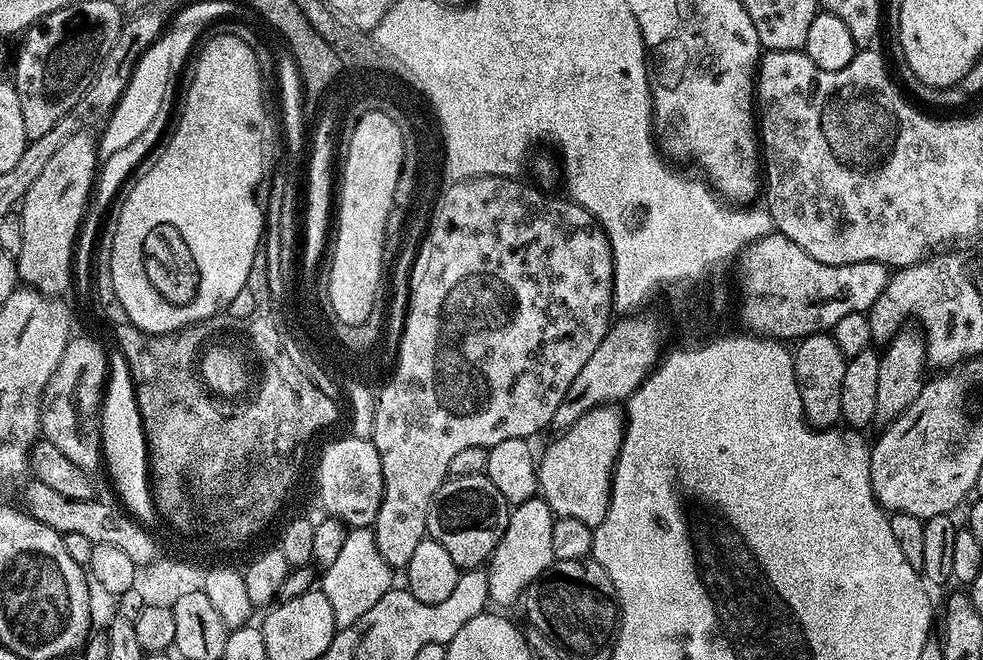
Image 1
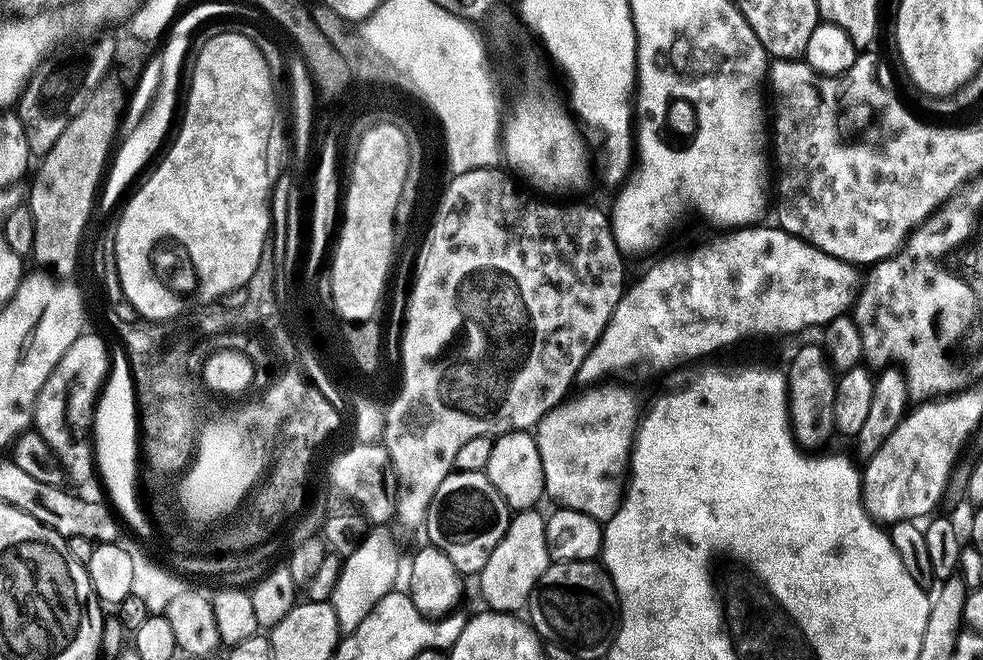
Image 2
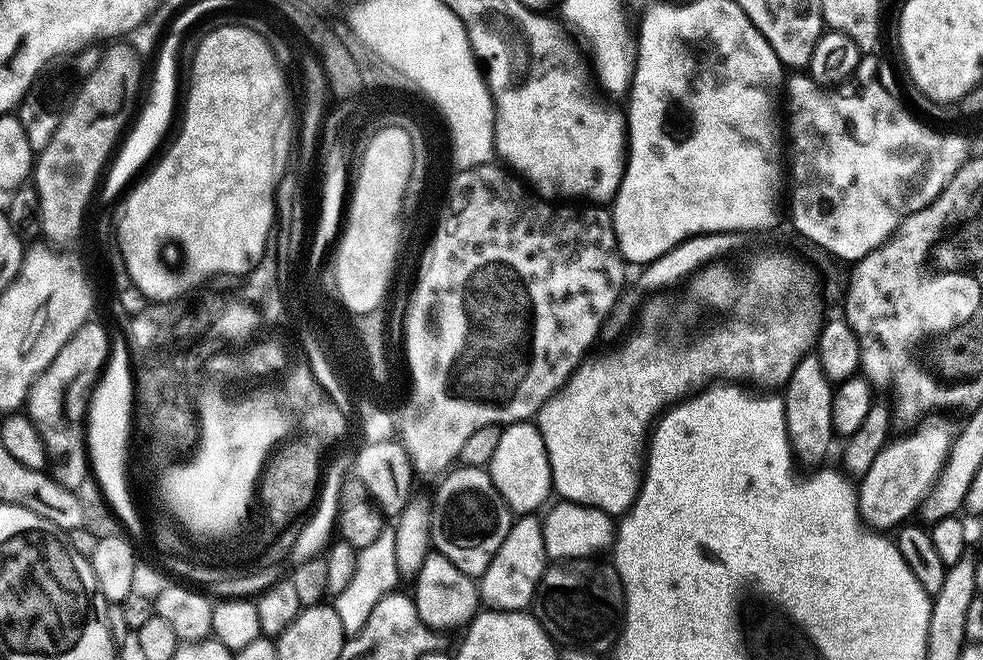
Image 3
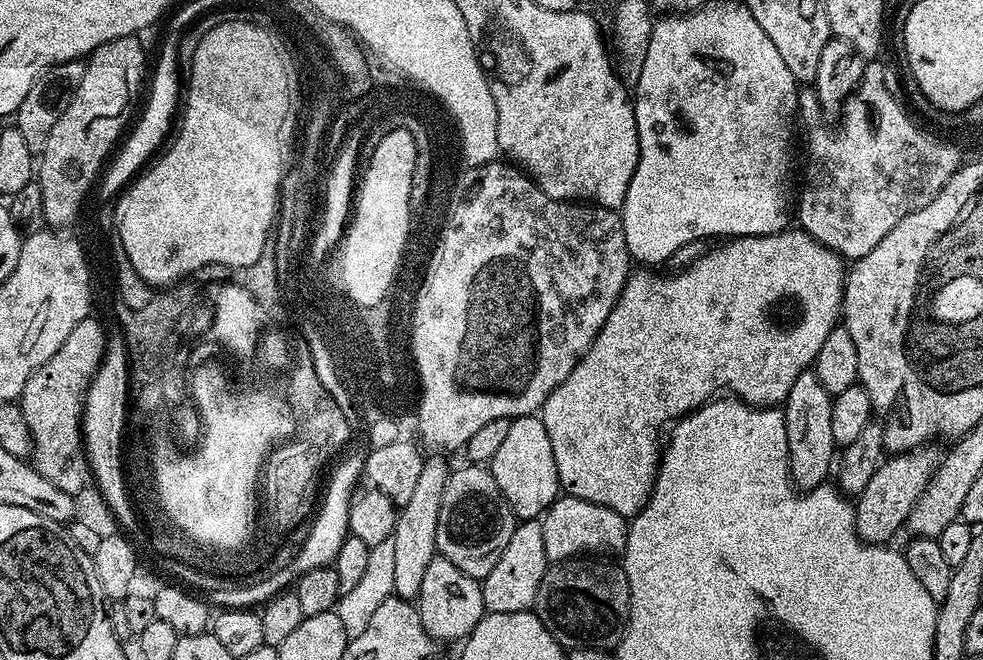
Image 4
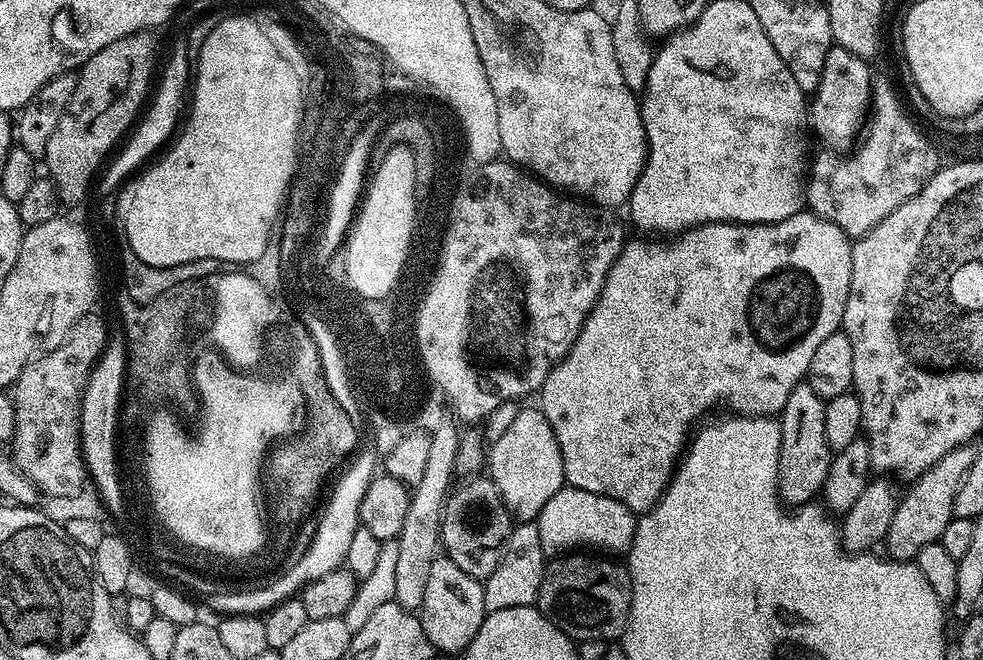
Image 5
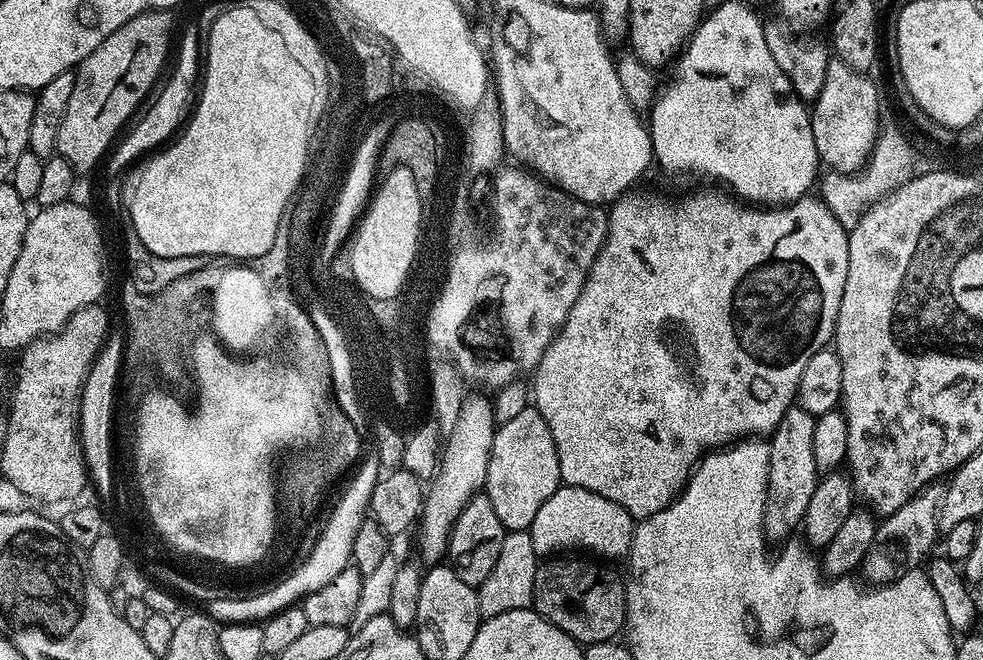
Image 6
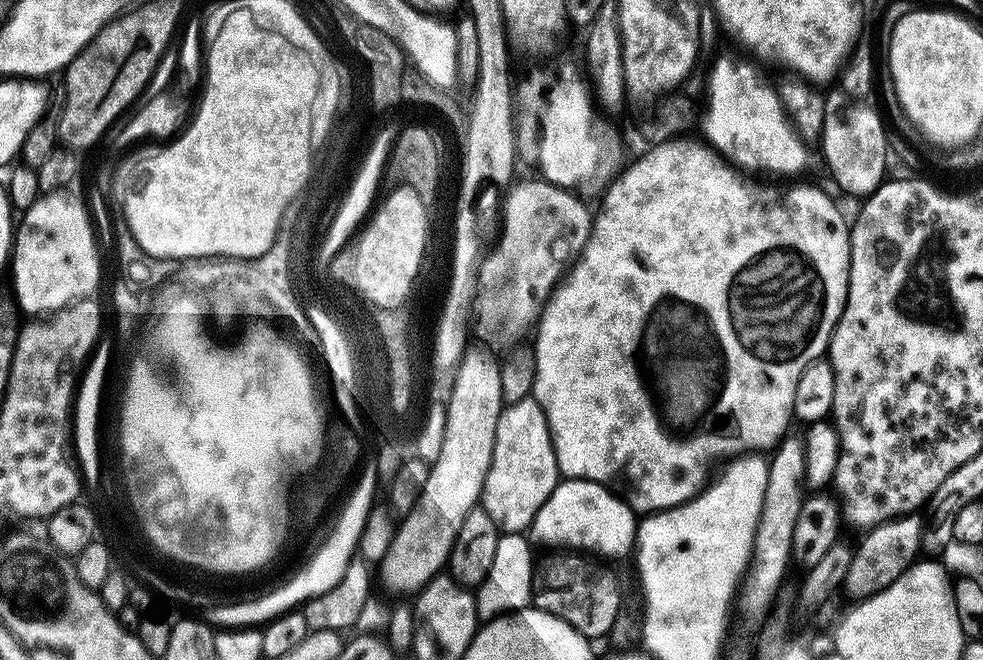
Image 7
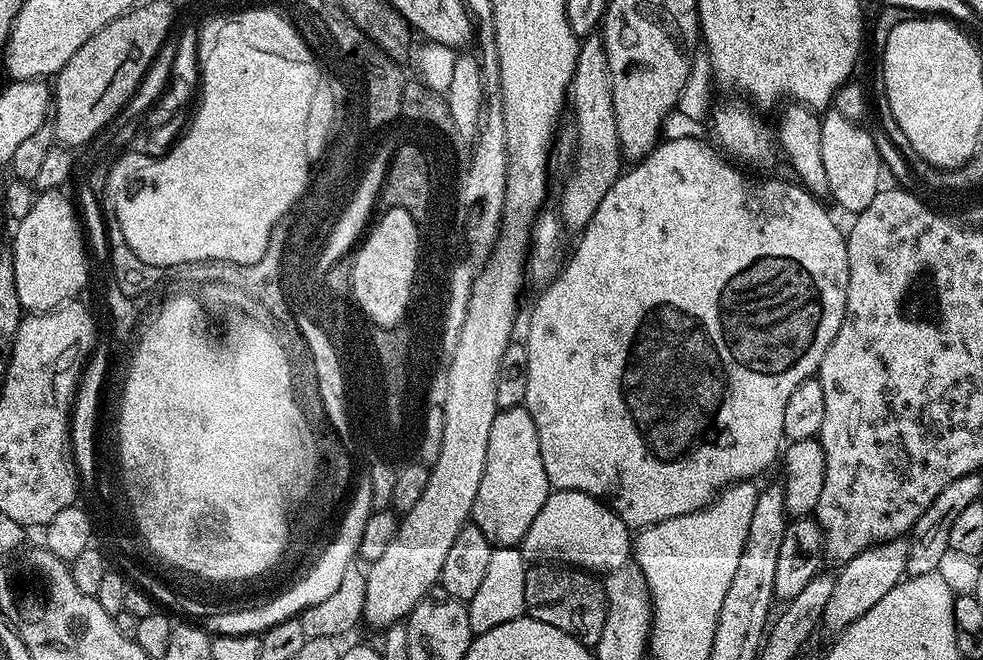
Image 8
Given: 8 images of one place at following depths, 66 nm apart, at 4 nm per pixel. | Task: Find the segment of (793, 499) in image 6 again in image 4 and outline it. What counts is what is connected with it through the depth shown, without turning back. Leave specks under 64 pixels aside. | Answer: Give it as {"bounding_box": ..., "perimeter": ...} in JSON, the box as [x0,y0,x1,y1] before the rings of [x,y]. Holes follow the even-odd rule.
{"bounding_box":[782,370,838,489],"perimeter":[[[806,370],[794,378],[794,386],[790,386],[782,411],[788,443],[788,475],[797,489],[816,488],[825,483],[833,471],[834,453],[838,445],[834,442],[834,434],[830,434],[831,409],[832,396],[822,386],[822,382],[818,382],[815,371]]]}

